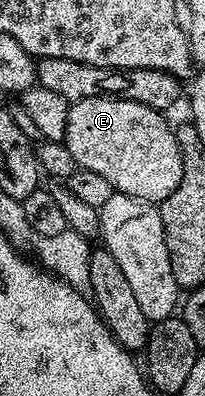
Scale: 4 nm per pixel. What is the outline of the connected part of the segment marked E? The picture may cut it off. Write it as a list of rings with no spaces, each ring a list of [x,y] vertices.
[[[117,96],[82,98],[71,101],[68,105],[66,134],[62,143],[70,150],[77,166],[94,170],[94,174],[106,178],[106,182],[110,182],[115,191],[159,205],[160,201],[170,198],[170,194],[178,190],[178,182],[182,182],[184,169],[184,159],[173,125],[168,125],[164,119],[165,113],[155,112],[150,106],[142,106],[142,102],[119,100]]]

